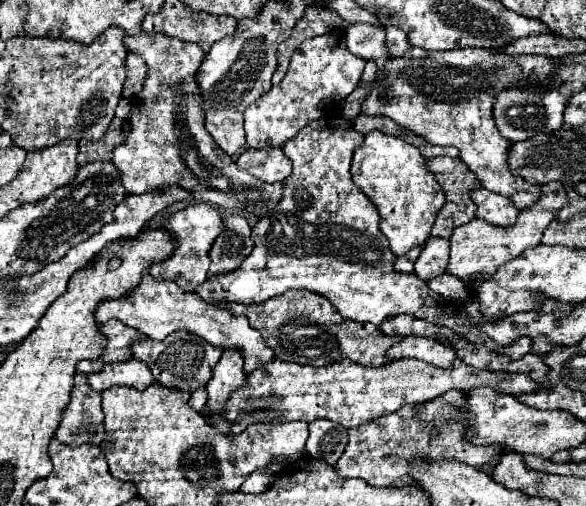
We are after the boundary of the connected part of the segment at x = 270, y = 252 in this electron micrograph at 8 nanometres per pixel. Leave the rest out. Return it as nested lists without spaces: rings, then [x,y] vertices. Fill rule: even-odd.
[[[327,116],[319,118],[315,122],[309,122],[295,138],[291,138],[283,152],[293,162],[293,172],[289,178],[283,180],[283,200],[277,204],[277,208],[261,218],[253,228],[253,252],[243,260],[239,270],[233,270],[231,274],[217,274],[207,278],[195,292],[205,302],[239,302],[239,304],[257,304],[265,302],[269,298],[275,298],[279,294],[285,294],[287,290],[299,288],[299,290],[311,290],[327,300],[339,310],[343,318],[355,320],[355,322],[371,322],[379,326],[387,316],[395,314],[411,314],[421,320],[429,320],[431,324],[445,326],[453,330],[455,334],[467,338],[473,344],[485,344],[489,350],[495,348],[495,352],[507,354],[509,358],[517,360],[531,352],[531,338],[519,338],[513,346],[499,348],[477,324],[469,324],[469,320],[475,322],[487,322],[495,318],[485,318],[479,312],[479,302],[463,302],[457,308],[457,314],[451,316],[445,306],[425,306],[425,280],[421,280],[417,274],[399,274],[393,270],[395,254],[389,250],[387,238],[379,230],[379,214],[375,204],[355,186],[351,180],[351,158],[357,146],[363,144],[363,134],[359,134],[353,124],[341,116]]]

